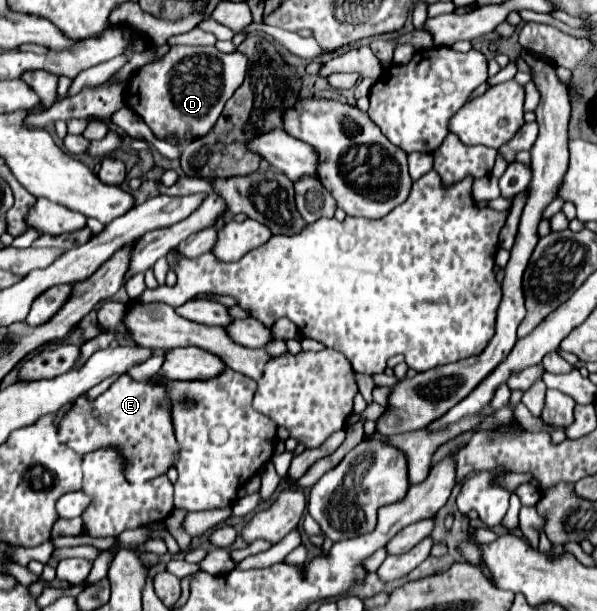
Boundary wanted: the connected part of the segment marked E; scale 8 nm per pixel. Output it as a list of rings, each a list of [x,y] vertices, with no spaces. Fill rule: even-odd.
[[[125,374],[95,400],[89,400],[87,394],[79,396],[75,404],[57,418],[57,430],[59,442],[75,452],[91,452],[107,444],[117,444],[127,460],[127,478],[133,482],[145,482],[173,466],[175,436],[167,412],[167,396],[163,396],[159,388],[147,388],[147,384],[135,382]]]

